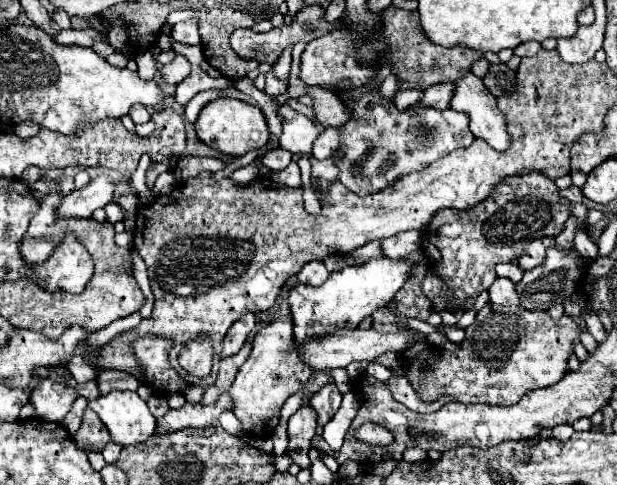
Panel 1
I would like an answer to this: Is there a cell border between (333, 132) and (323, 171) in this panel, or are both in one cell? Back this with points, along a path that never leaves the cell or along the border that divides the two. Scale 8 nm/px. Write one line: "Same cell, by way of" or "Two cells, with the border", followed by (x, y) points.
Two cells, with the border (311, 154), (318, 161), (323, 161), (324, 159), (328, 159), (328, 157), (331, 157), (333, 154), (336, 153)

